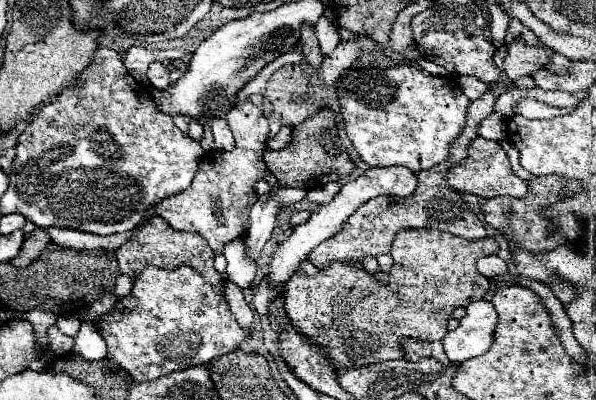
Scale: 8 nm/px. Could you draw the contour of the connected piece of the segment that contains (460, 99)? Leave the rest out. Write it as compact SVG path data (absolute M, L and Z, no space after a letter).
M394 66L386 70L346 70L340 80L340 104L348 138L352 140L360 158L370 166L406 166L414 174L428 170L448 158L450 144L458 138L470 100L448 78L426 76L416 66Z

